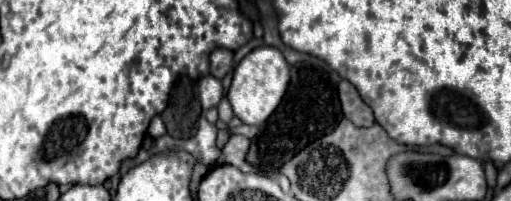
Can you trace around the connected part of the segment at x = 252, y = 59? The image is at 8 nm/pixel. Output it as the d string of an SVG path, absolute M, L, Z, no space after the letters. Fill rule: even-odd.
M260 46L260 48L254 48L250 54L246 54L236 66L226 98L230 100L234 114L244 124L258 126L258 124L264 124L270 118L270 114L278 108L288 88L288 82L290 82L290 70L282 52L274 46Z

